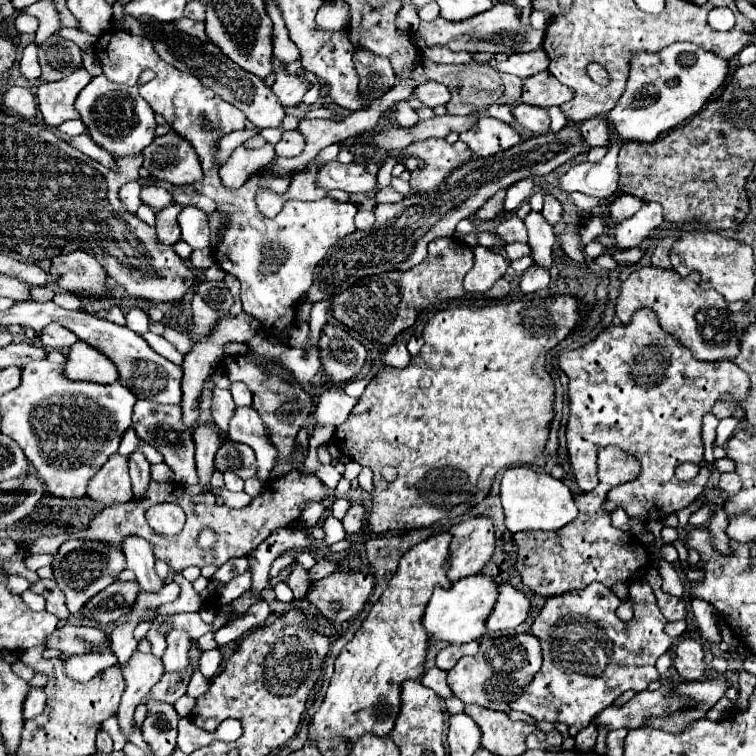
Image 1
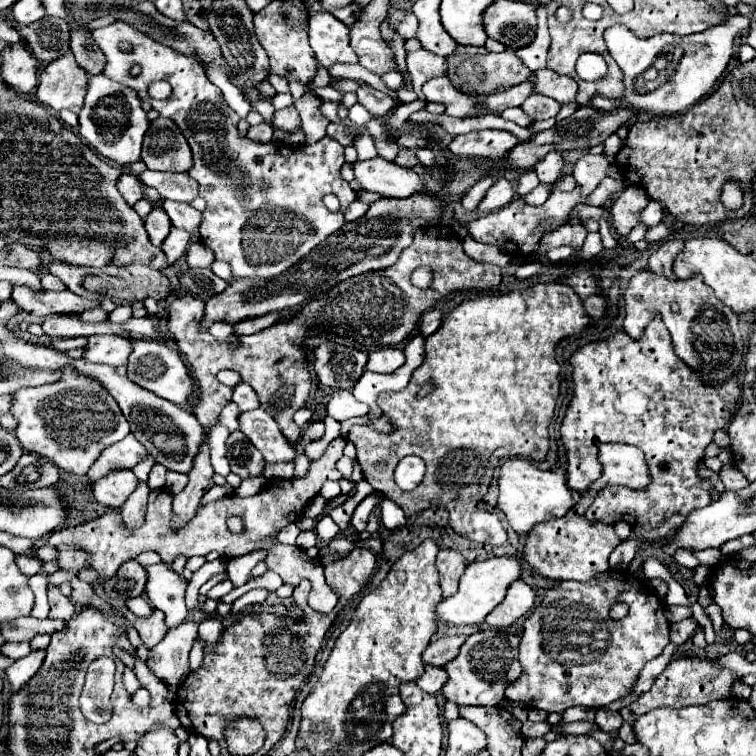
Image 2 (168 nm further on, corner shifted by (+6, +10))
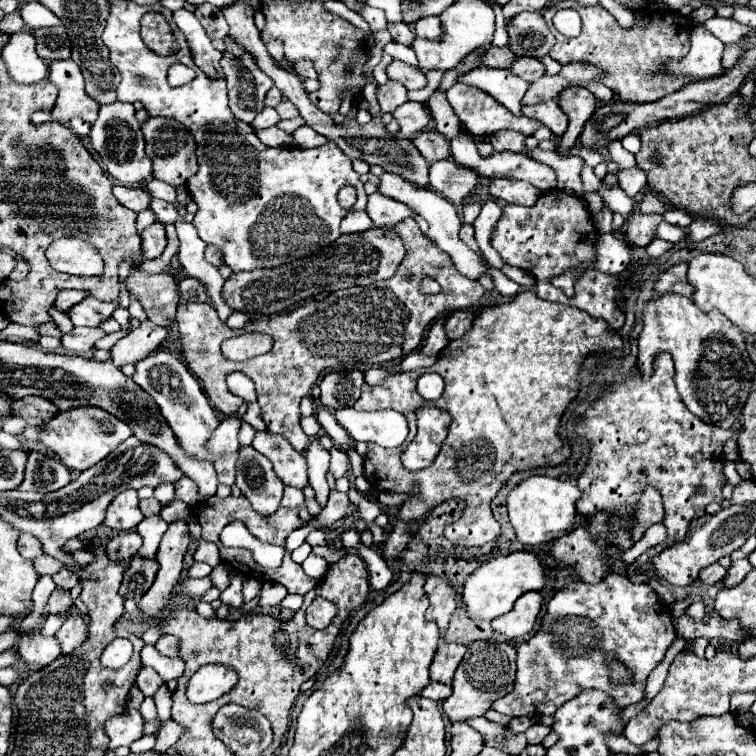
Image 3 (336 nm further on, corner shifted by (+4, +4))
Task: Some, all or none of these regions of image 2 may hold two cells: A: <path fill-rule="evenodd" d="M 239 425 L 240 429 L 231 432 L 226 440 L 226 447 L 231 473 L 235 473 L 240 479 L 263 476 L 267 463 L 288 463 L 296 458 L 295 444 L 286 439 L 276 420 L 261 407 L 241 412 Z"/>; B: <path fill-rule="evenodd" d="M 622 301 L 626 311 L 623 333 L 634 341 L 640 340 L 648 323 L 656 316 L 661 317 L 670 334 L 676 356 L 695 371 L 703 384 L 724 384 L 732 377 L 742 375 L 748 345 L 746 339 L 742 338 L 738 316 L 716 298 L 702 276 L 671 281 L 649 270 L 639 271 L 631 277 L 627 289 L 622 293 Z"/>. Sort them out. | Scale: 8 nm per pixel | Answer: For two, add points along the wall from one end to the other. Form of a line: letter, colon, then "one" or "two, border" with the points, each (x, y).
A: two, border (238, 430), (261, 454), (266, 463)
B: one

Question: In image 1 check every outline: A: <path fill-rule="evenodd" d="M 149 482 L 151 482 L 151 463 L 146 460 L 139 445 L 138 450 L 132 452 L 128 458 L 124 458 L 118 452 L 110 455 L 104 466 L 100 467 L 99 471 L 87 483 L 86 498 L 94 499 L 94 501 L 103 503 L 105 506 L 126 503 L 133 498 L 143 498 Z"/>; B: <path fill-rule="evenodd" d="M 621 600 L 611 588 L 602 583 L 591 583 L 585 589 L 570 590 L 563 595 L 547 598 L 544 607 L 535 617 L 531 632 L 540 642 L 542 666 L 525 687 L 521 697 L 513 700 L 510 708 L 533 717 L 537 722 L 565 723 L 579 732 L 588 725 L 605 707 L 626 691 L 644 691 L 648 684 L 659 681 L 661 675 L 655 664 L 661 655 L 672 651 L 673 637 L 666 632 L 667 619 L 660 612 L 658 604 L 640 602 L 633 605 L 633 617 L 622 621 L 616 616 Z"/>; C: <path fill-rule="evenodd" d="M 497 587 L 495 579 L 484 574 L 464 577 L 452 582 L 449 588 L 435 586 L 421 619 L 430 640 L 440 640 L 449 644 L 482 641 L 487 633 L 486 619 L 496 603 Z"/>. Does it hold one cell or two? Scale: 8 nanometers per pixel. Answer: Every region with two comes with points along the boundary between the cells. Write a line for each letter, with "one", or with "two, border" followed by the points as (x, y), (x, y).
A: two, border (127, 458), (128, 476), (133, 497)
B: one
C: one

